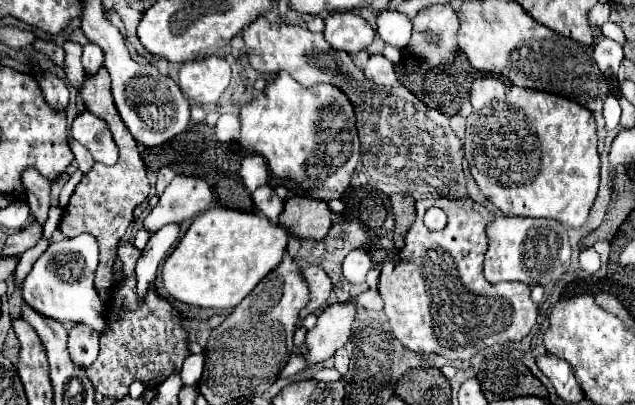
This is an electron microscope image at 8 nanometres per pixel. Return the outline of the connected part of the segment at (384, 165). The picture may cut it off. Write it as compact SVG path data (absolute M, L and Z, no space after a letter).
M260 16L242 32L242 38L250 66L262 74L286 70L302 86L328 82L344 88L344 94L356 108L358 136L362 142L362 166L376 187L379 184L394 185L397 193L419 194L415 200L425 199L425 194L434 190L446 198L468 196L462 142L450 128L450 116L428 108L404 86L376 88L376 84L364 80L362 70L354 66L346 52L334 50L326 42L324 34L316 34L308 28L292 24L272 24Z

